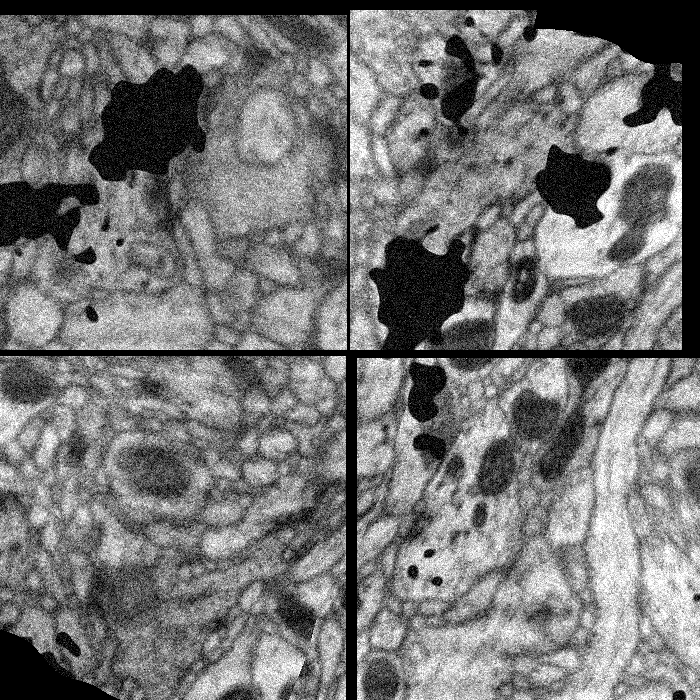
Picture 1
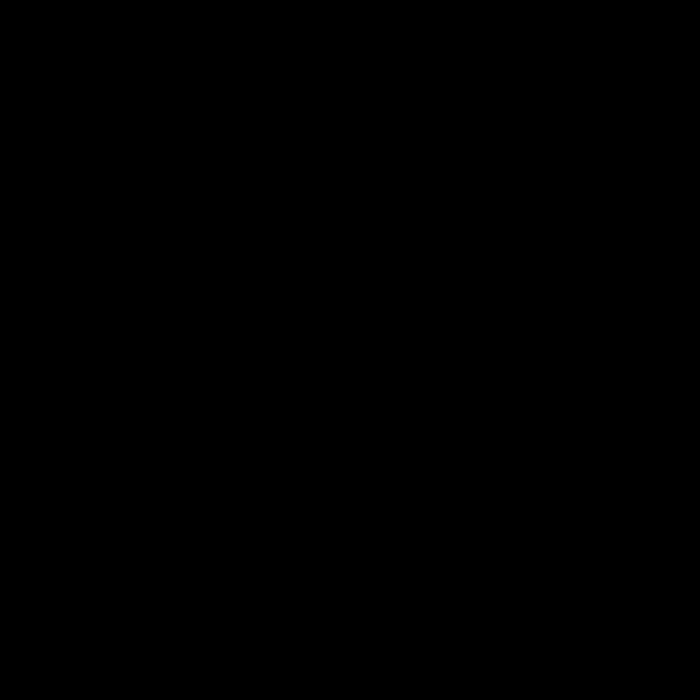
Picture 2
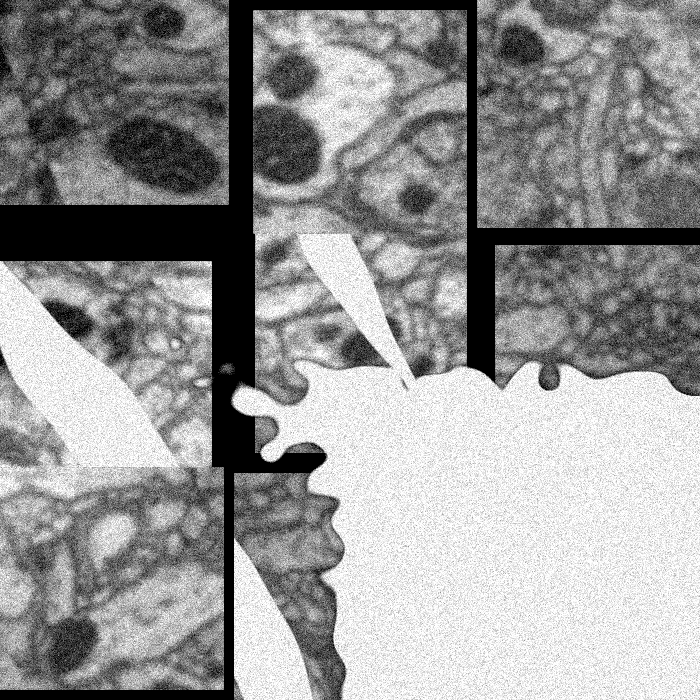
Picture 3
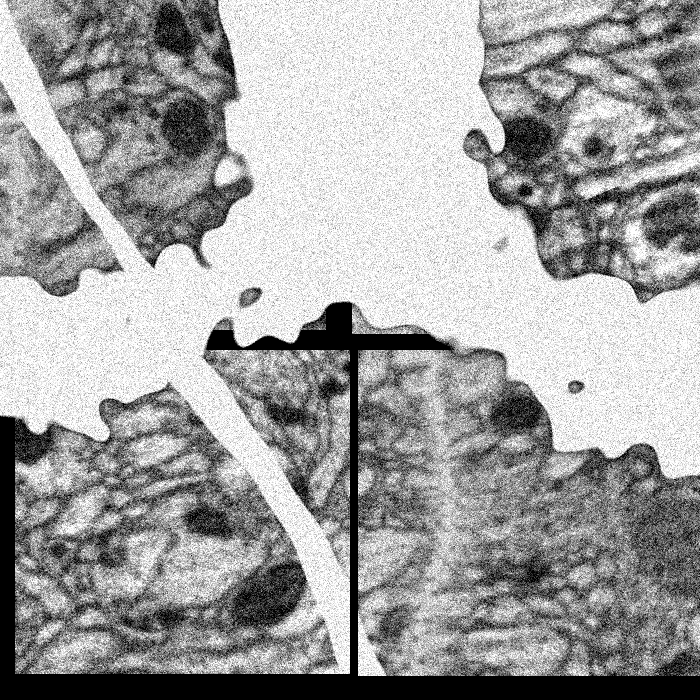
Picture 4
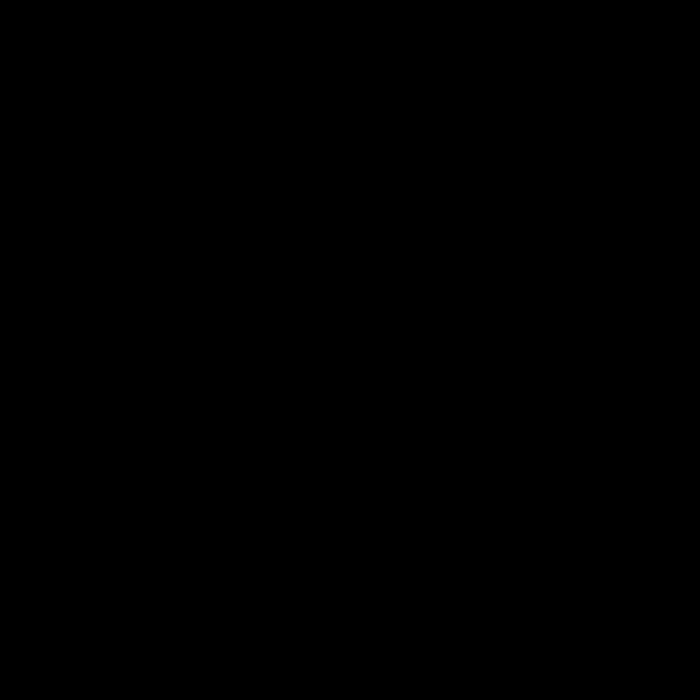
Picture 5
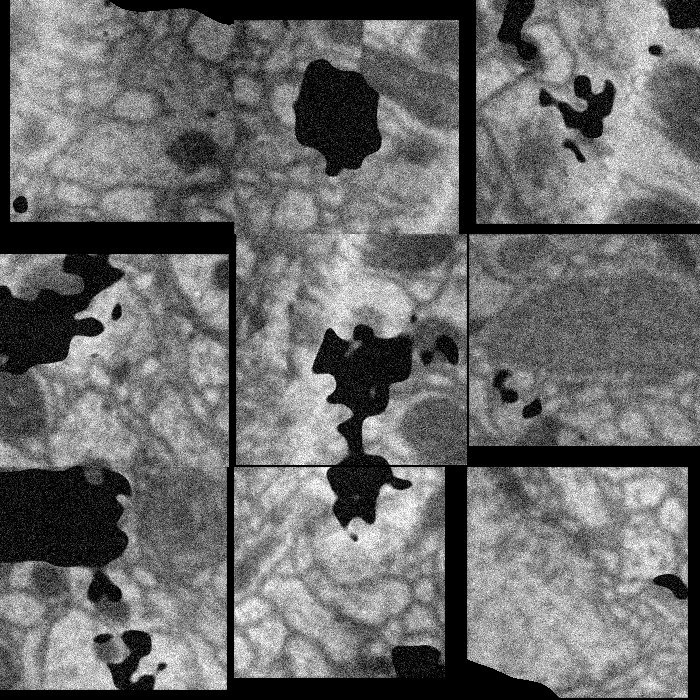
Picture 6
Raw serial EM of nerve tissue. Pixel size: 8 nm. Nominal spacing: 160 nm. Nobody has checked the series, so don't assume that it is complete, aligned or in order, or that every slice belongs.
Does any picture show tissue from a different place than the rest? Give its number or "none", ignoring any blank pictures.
none

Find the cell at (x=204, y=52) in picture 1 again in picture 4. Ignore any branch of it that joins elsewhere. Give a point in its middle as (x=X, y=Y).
(x=73, y=521)

